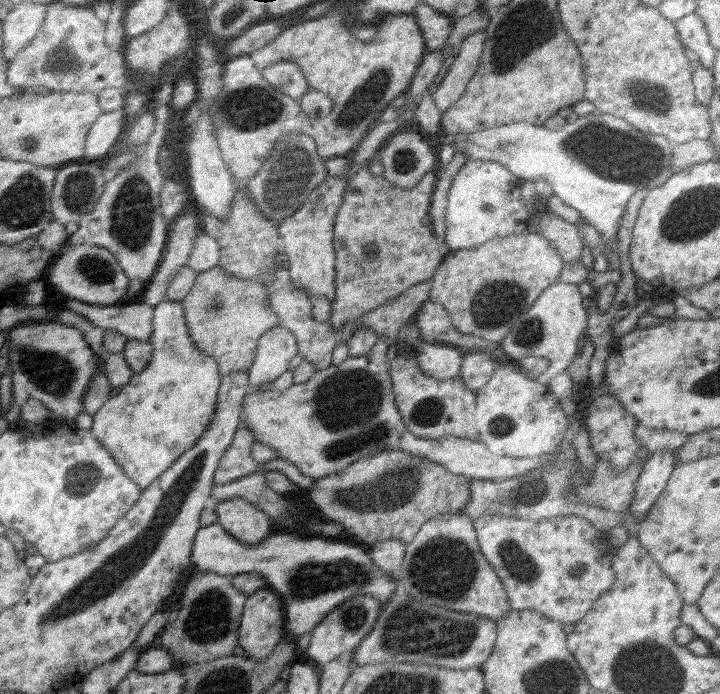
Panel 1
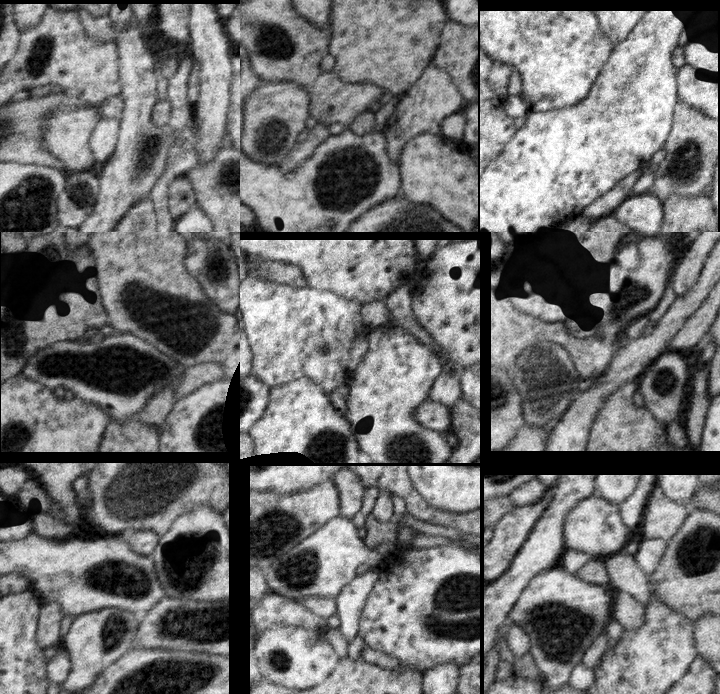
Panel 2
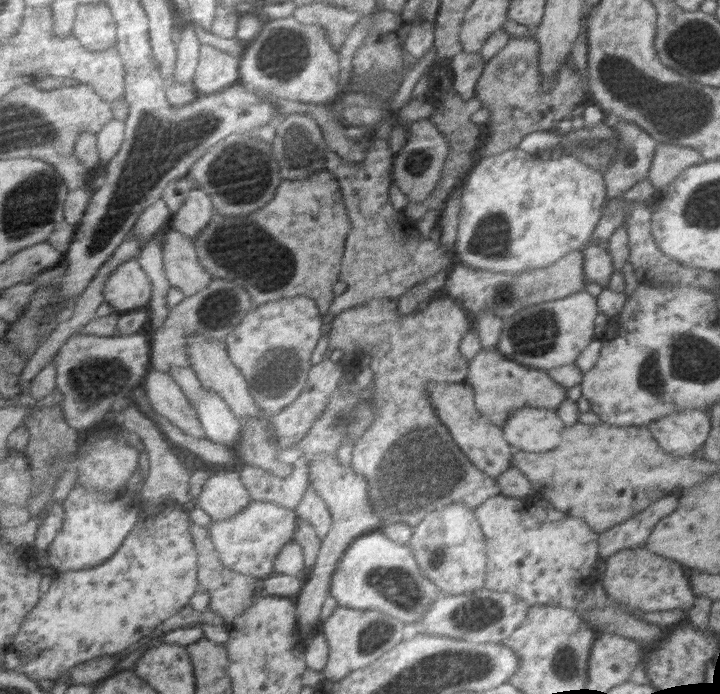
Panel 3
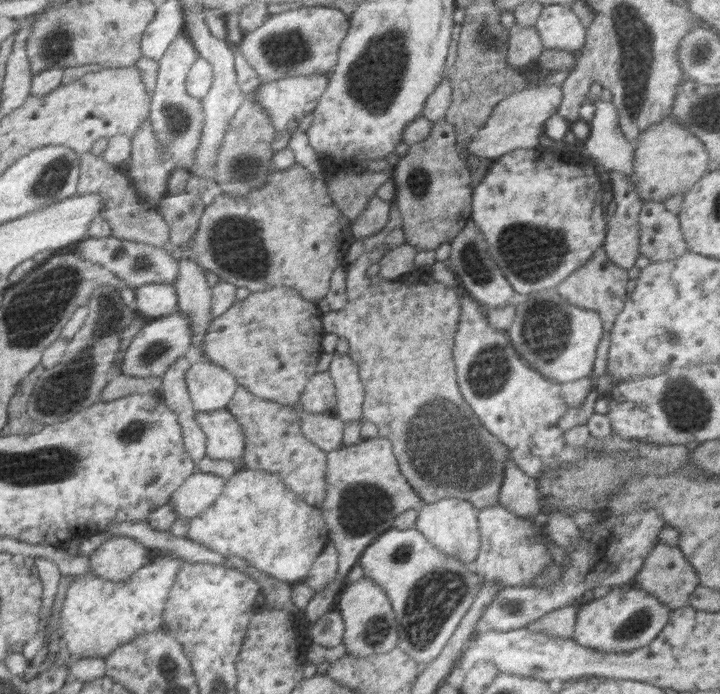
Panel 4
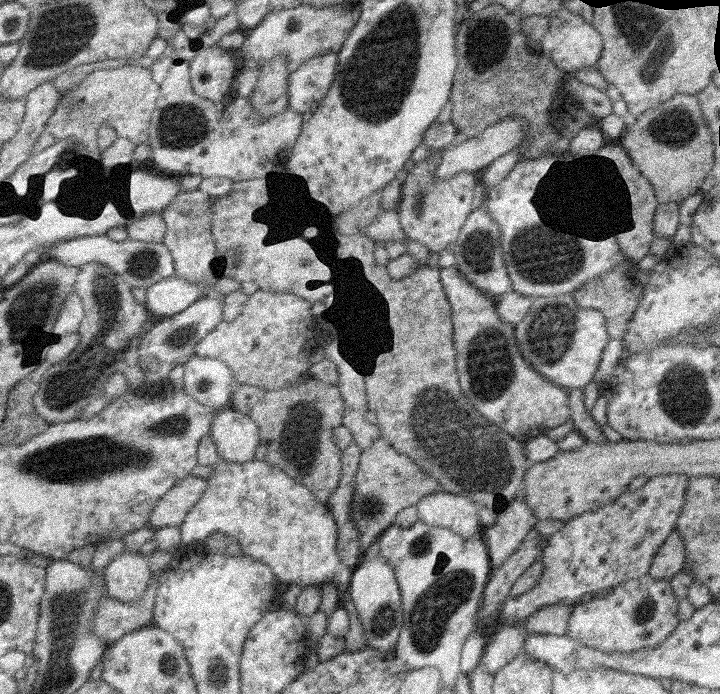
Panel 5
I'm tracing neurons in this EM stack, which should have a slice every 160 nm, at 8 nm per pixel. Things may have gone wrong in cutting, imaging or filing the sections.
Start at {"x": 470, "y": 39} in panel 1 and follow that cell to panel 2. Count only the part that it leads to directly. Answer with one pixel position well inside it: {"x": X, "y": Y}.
{"x": 695, "y": 333}

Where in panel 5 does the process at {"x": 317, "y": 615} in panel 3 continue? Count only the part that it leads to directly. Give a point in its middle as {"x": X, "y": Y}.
{"x": 387, "y": 481}

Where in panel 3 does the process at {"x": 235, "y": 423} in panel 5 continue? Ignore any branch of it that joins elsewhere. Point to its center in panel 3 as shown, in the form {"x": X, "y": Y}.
{"x": 166, "y": 397}

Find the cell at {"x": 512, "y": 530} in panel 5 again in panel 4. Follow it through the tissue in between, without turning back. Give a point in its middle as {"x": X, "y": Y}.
{"x": 519, "y": 494}

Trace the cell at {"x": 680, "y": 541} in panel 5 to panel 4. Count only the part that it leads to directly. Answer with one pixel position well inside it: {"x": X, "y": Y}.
{"x": 667, "y": 574}

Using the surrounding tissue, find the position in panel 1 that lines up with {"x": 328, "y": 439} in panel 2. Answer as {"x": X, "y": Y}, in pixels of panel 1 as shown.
{"x": 569, "y": 662}

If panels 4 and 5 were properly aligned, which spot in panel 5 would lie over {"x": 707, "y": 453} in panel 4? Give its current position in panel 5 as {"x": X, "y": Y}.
{"x": 707, "y": 453}

